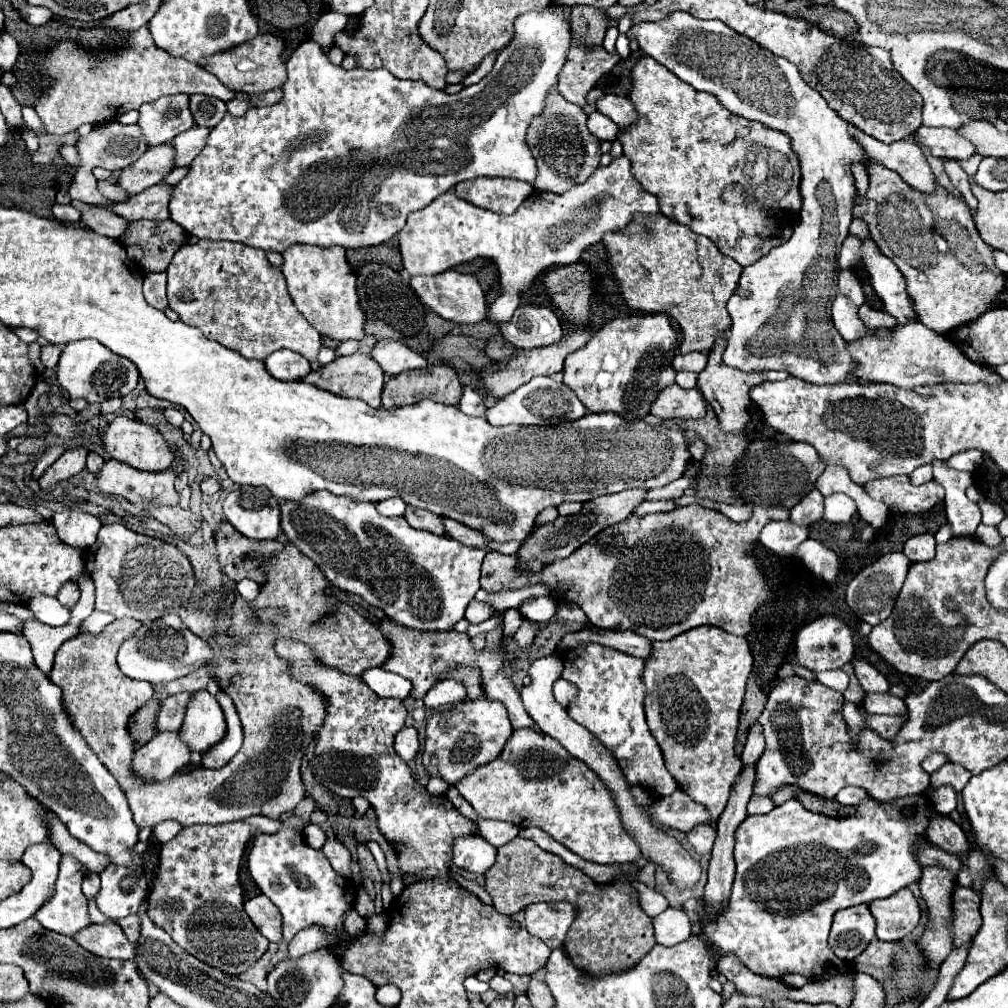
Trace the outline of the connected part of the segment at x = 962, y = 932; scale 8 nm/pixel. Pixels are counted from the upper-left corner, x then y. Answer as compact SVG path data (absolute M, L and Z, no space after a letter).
M956 887L952 895L952 933L954 933L954 945L962 947L972 941L972 937L982 927L982 915L980 915L980 895L974 889Z

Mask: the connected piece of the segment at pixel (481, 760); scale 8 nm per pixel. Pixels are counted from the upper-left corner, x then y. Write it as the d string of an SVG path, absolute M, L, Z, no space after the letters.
M486 697L468 703L462 701L450 709L436 713L426 723L428 725L422 763L430 775L442 777L448 785L454 785L456 779L462 779L468 771L474 771L478 765L484 765L500 755L506 739L512 735L506 707Z

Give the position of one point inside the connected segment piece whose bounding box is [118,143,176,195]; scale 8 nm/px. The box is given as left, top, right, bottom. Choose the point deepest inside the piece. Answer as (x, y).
(157, 163)

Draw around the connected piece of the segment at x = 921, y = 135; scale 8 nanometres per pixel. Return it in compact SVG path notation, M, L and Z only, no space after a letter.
M920 127L914 133L914 141L928 147L930 153L934 157L942 157L942 159L966 159L970 157L976 149L972 147L972 143L968 143L966 139L962 139L956 129L948 129L948 127Z

